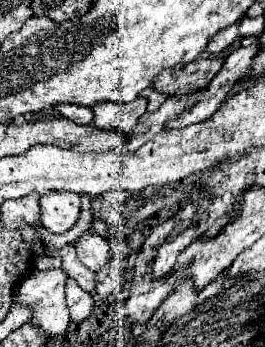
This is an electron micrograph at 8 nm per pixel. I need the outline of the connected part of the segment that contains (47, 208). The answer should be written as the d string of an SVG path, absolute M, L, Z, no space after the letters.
M46 193L40 197L40 221L50 233L68 231L80 215L80 195Z

